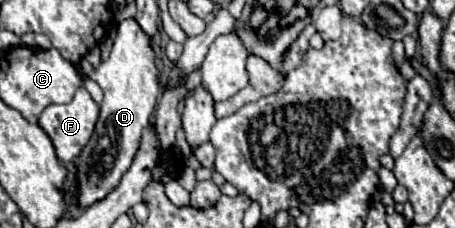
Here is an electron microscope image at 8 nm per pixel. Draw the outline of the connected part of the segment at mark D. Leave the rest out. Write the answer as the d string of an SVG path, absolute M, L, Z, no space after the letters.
M136 19L120 21L114 47L106 61L94 67L84 58L78 65L82 75L96 81L104 91L96 131L88 141L88 145L84 147L78 163L78 183L80 183L78 201L80 207L90 207L92 203L104 199L120 183L120 177L130 169L132 159L140 147L142 131L150 125L160 83L158 83L158 67L152 39L138 25Z

